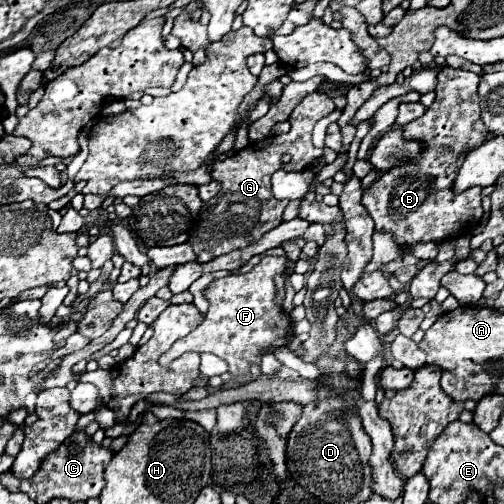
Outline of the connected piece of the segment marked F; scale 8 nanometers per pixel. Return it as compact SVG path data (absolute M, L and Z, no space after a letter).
M264 256L260 264L246 274L232 274L212 280L204 290L204 296L210 304L206 322L202 322L192 334L176 340L170 350L160 354L162 368L184 370L185 357L190 352L198 352L202 368L202 354L216 354L228 364L228 372L234 378L244 378L250 374L250 366L260 364L260 358L266 352L276 352L278 348L286 346L292 338L292 318L276 302L278 290L274 284L274 274L284 272L284 268L284 258Z

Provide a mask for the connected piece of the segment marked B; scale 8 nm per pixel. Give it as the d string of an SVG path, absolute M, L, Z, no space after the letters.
M444 68L438 74L436 100L426 112L402 128L404 140L422 142L422 154L416 162L402 162L384 172L362 196L362 204L376 222L376 232L390 232L398 246L414 246L418 242L444 242L460 238L478 228L482 210L482 188L470 188L462 194L452 190L454 178L472 148L478 148L488 128L480 120L478 98L480 76L466 70Z

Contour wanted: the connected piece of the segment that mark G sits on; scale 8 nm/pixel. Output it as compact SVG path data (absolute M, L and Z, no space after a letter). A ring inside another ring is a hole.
M312 92L292 110L290 114L292 130L288 134L270 136L250 148L236 152L234 156L228 156L226 160L216 162L212 170L212 178L222 184L222 192L202 206L196 218L196 224L190 232L190 238L188 238L188 244L198 254L196 256L198 262L210 262L232 250L242 250L254 244L262 234L266 234L268 230L276 228L282 222L282 212L288 200L276 200L272 196L270 176L281 168L288 172L306 168L316 158L322 156L322 150L314 148L312 144L312 128L320 118L332 112L334 108L332 104L334 102L324 92ZM284 154L292 156L288 164L283 164L280 160Z

